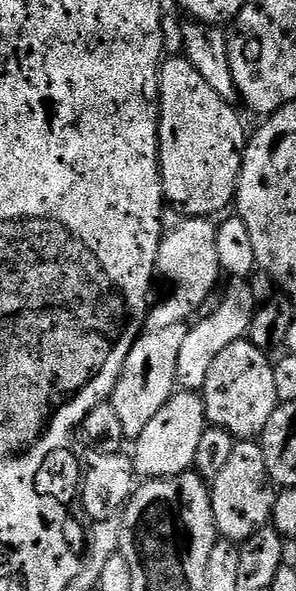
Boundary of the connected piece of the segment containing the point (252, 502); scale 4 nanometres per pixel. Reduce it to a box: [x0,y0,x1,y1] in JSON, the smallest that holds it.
[210,439,278,543]

